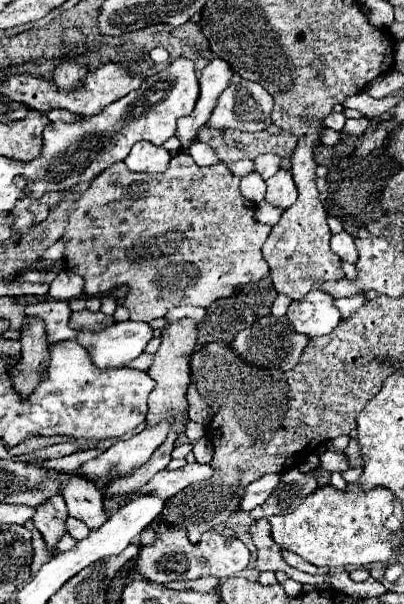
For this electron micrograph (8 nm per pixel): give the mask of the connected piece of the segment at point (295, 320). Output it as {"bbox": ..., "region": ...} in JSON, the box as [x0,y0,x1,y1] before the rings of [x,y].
{"bbox":[287,289,341,337],"region":[[[313,289],[299,301],[293,301],[287,311],[287,319],[297,333],[307,337],[319,337],[331,333],[341,321],[341,313],[335,307],[335,299],[319,289]]]}

